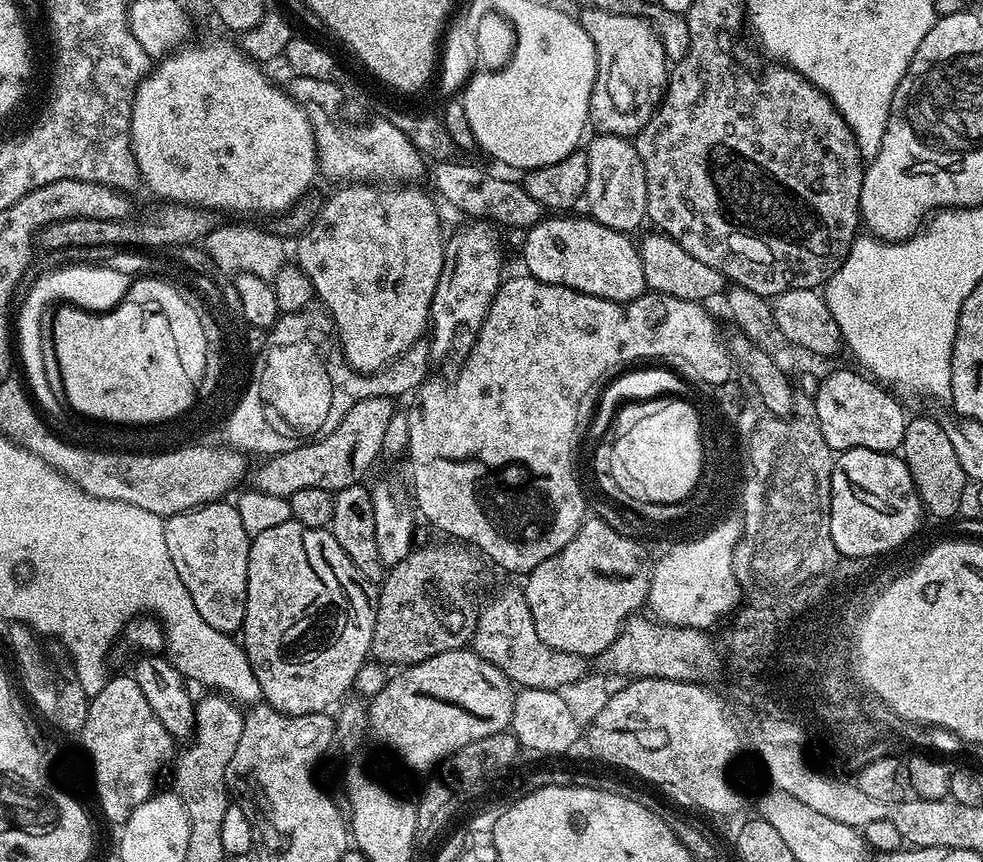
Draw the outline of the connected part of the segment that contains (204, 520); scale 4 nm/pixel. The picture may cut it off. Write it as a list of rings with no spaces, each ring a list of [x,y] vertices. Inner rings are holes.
[[[228,500],[204,504],[200,508],[167,517],[164,529],[170,560],[183,585],[190,591],[198,614],[214,630],[237,633],[244,625],[251,544],[237,505]]]

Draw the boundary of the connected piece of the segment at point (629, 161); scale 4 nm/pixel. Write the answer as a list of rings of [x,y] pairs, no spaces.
[[[596,134],[593,137],[586,144],[590,162],[590,178],[584,191],[587,215],[602,226],[610,226],[610,230],[632,234],[640,223],[645,223],[648,214],[646,170],[642,166],[642,158],[638,158],[636,145],[627,136]]]

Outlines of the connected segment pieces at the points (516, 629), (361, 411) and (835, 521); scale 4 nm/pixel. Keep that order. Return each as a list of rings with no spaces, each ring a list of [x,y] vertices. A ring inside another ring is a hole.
[[[512,588],[498,593],[496,601],[485,612],[483,609],[479,613],[476,633],[472,636],[470,648],[482,658],[486,658],[486,662],[498,666],[498,670],[502,670],[502,674],[506,674],[506,678],[510,678],[513,685],[520,688],[537,688],[551,692],[564,690],[574,682],[584,678],[589,671],[587,670],[589,661],[585,657],[554,650],[550,646],[546,646],[546,642],[542,642],[542,638],[538,638],[538,630],[534,626],[534,618],[530,614],[530,606],[526,602],[523,591],[516,589],[515,592]]]
[[[367,396],[362,402],[358,402],[344,417],[338,426],[326,438],[317,440],[315,444],[298,446],[294,450],[279,452],[277,456],[267,457],[256,468],[251,482],[258,491],[266,494],[290,497],[298,490],[307,490],[310,486],[318,486],[330,493],[341,492],[346,486],[354,486],[361,483],[364,475],[372,468],[372,463],[384,452],[384,439],[386,438],[386,426],[390,426],[393,416],[397,415],[393,397],[390,396]]]
[[[851,448],[839,453],[835,457],[832,465],[832,501],[830,502],[830,538],[834,538],[834,546],[841,557],[844,556],[880,556],[883,552],[892,552],[895,548],[900,548],[916,532],[916,527],[920,524],[922,517],[922,505],[920,495],[910,478],[910,470],[906,462],[899,455],[890,452],[875,452],[865,448]]]

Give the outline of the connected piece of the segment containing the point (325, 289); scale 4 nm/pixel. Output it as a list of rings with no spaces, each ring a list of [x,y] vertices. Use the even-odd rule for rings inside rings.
[[[380,182],[345,183],[343,186],[337,187],[340,189],[325,204],[323,201],[319,205],[316,216],[312,219],[312,224],[295,241],[295,244],[297,243],[295,263],[310,278],[315,299],[327,308],[328,313],[332,316],[332,320],[336,324],[336,334],[340,338],[340,345],[344,347],[344,356],[350,367],[355,368],[358,372],[371,374],[389,367],[392,361],[402,356],[430,328],[432,299],[444,265],[446,232],[440,229],[440,212],[436,209],[435,202],[422,189],[416,187],[420,186],[412,182],[400,182],[395,186],[385,186]]]

